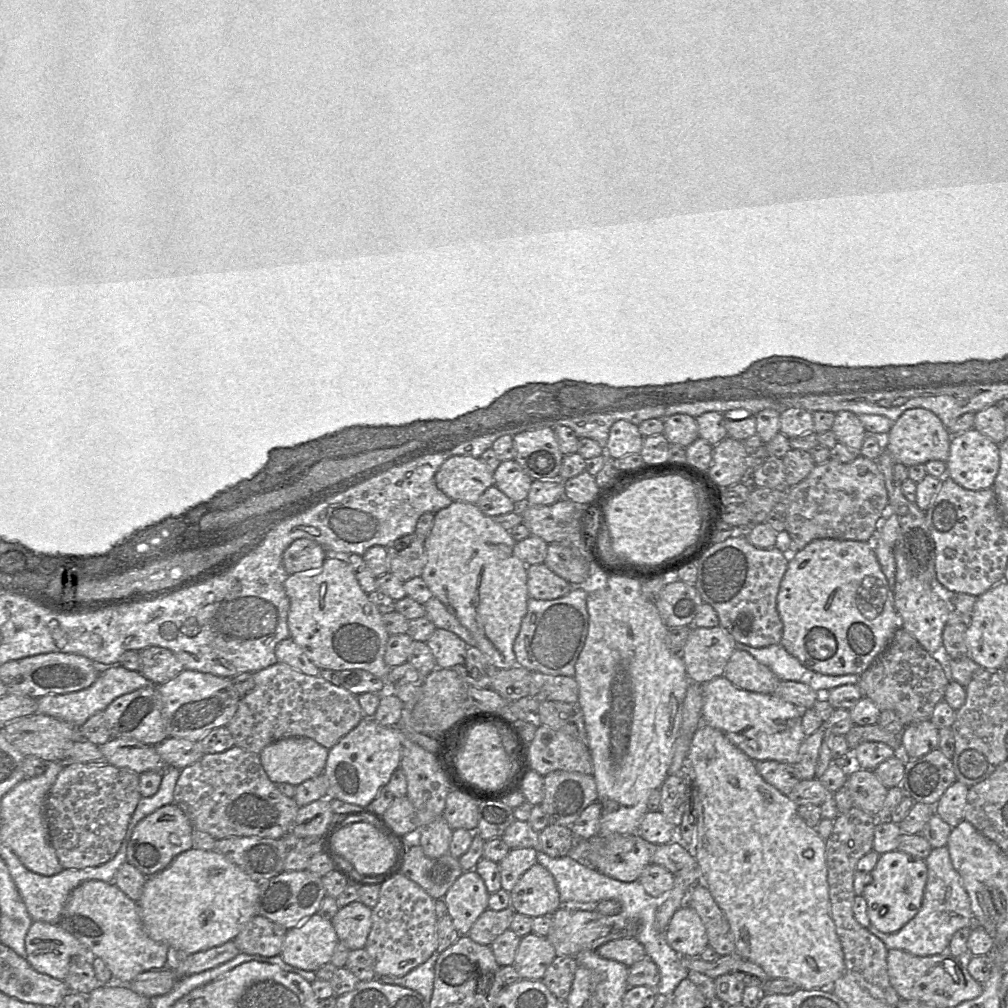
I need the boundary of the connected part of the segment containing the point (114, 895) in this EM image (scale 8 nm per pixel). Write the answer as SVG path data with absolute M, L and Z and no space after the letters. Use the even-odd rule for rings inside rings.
M89 880L79 885L68 897L56 924L107 964L114 979L108 986L129 984L143 972L166 967L170 946L149 937L138 904L114 883Z

